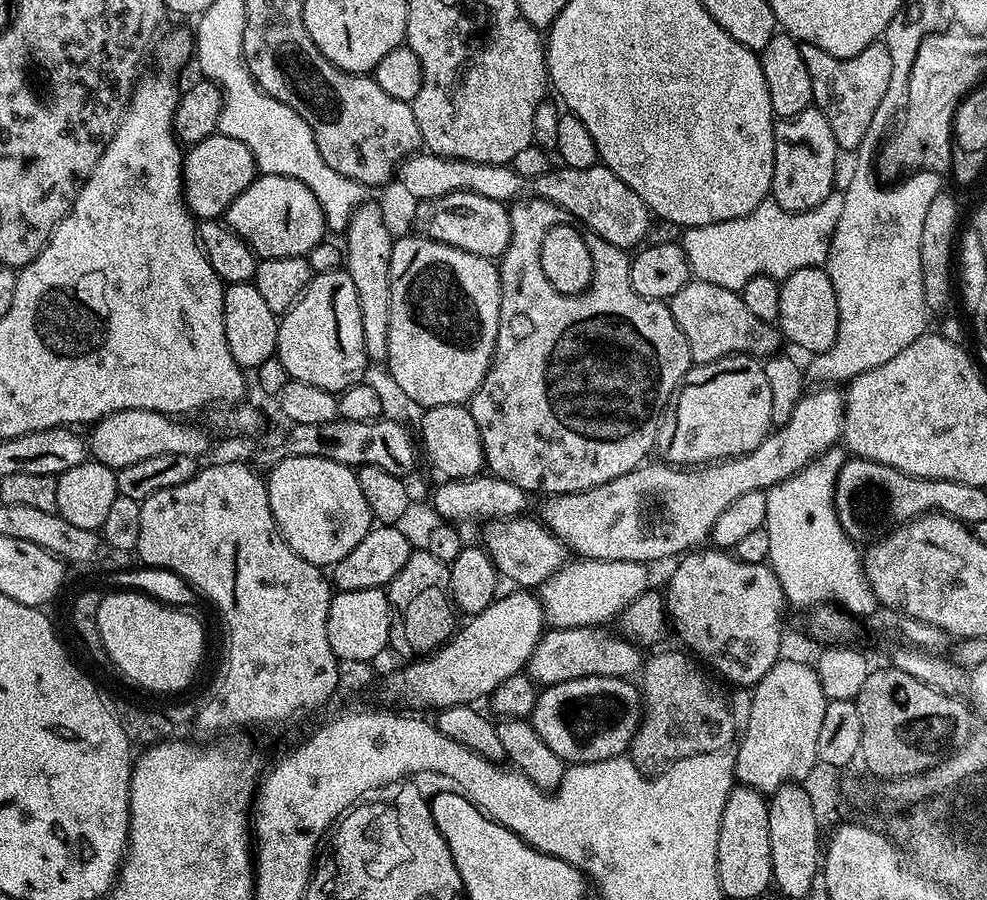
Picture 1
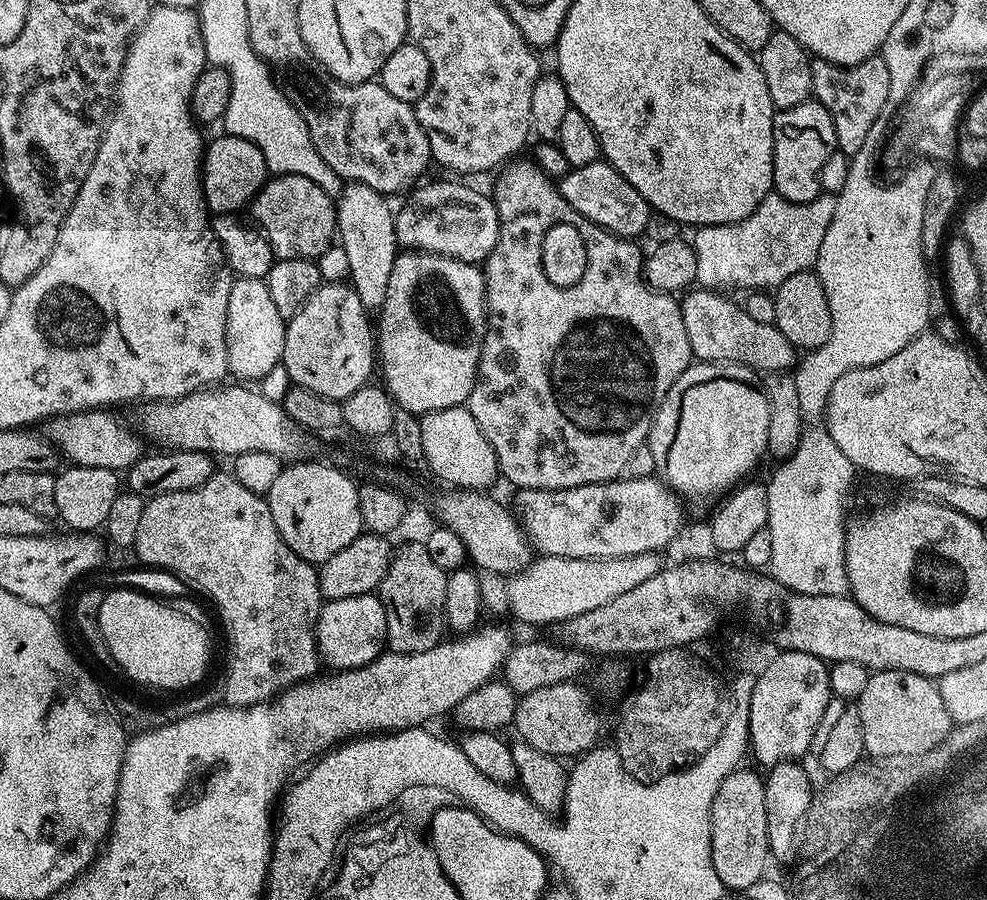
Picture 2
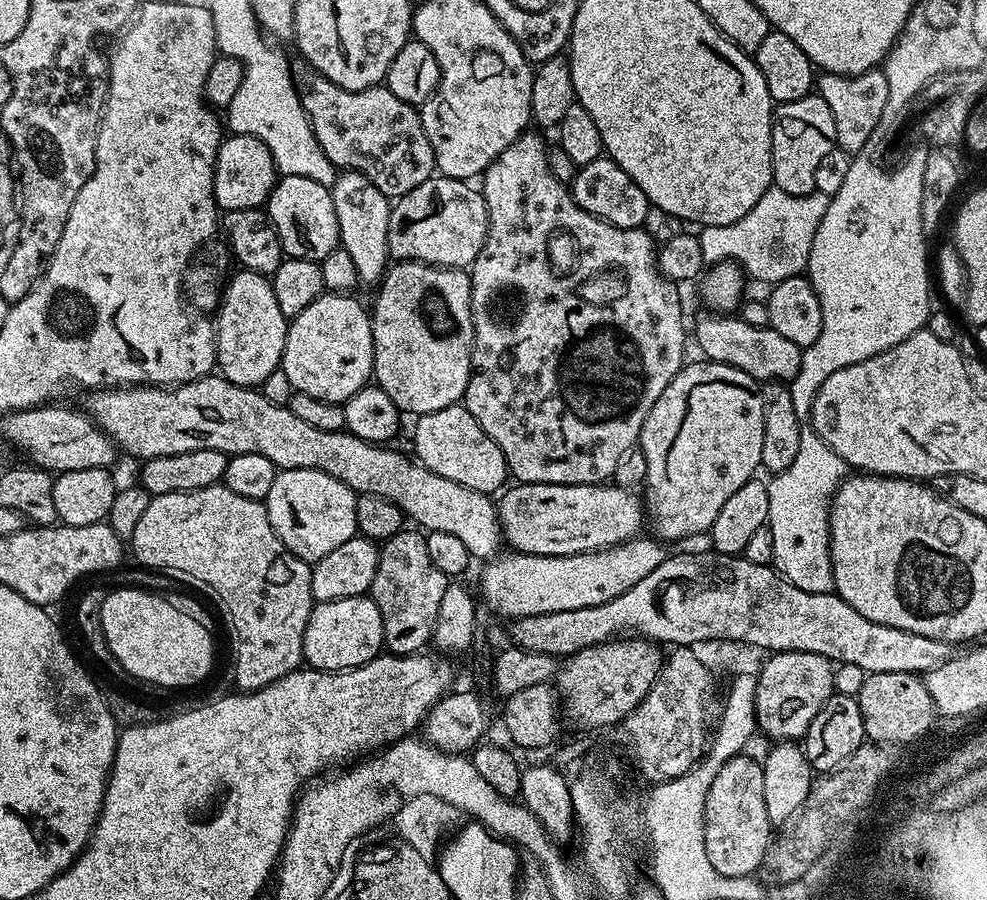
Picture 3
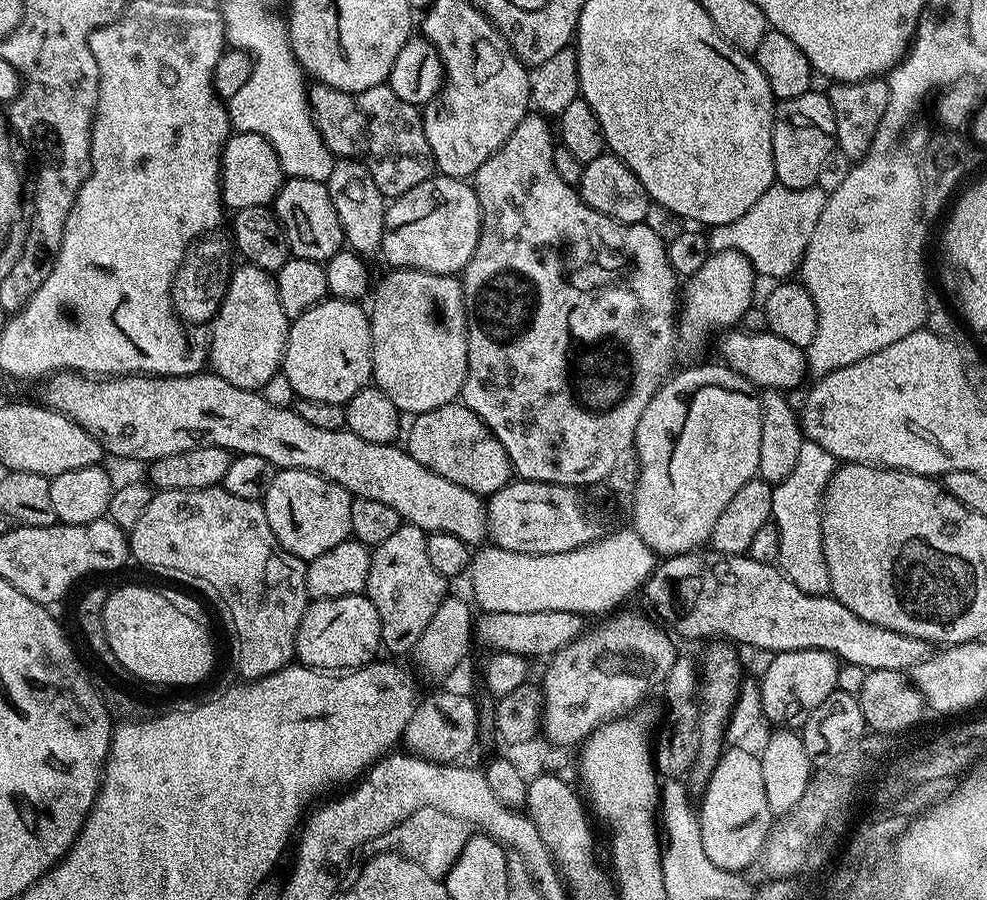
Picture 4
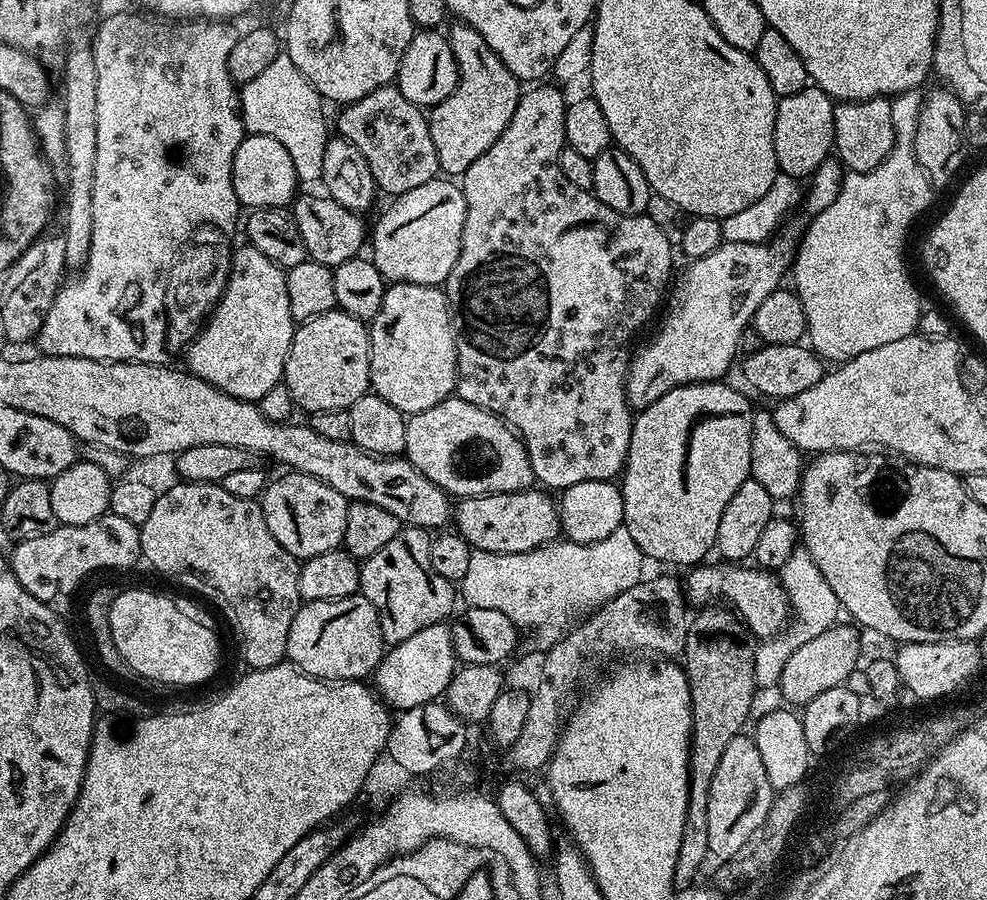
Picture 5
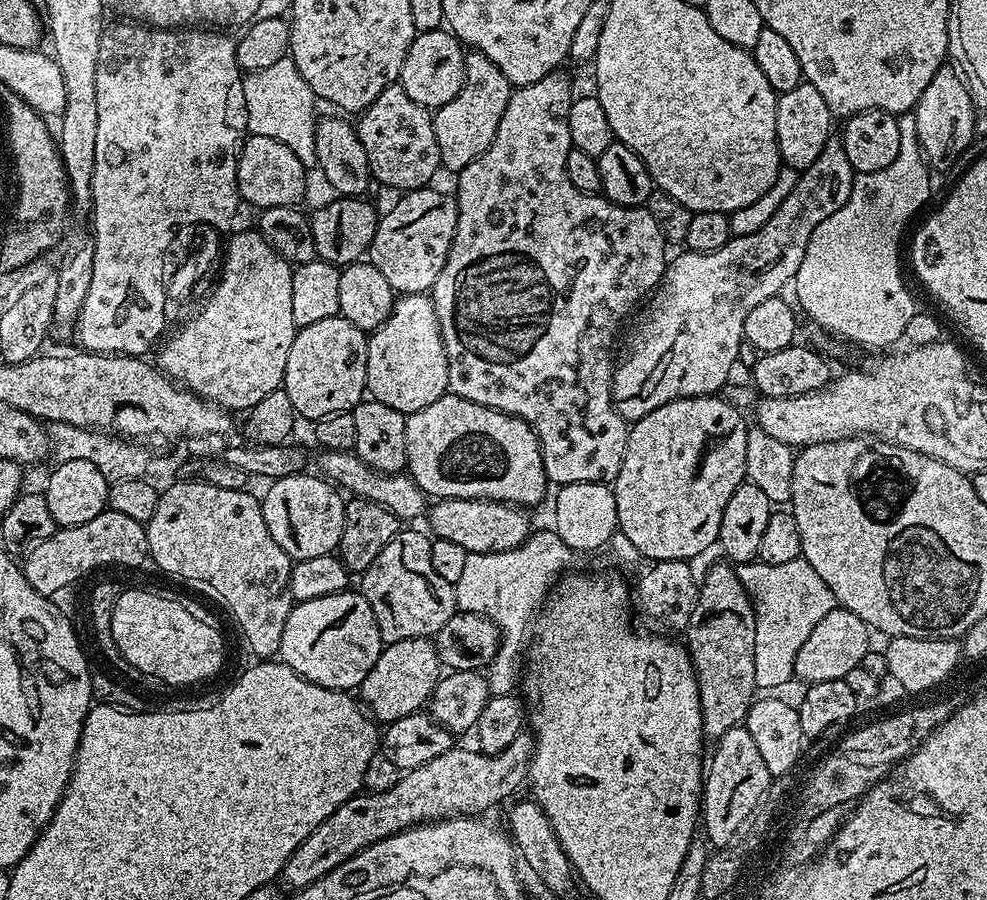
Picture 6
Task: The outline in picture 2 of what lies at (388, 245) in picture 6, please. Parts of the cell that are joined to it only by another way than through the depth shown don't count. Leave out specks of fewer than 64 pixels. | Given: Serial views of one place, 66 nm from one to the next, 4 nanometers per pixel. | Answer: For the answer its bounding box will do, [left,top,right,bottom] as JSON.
[395,180,500,265]

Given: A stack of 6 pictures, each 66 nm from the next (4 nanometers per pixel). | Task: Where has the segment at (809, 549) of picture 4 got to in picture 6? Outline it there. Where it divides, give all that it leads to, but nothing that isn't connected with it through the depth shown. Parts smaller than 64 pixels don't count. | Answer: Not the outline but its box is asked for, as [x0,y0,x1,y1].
[736,559,837,690]

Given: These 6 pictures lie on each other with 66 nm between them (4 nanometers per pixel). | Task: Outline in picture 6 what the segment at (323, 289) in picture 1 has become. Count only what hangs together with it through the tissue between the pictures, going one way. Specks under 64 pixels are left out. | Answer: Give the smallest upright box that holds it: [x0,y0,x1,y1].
[284,316,368,422]

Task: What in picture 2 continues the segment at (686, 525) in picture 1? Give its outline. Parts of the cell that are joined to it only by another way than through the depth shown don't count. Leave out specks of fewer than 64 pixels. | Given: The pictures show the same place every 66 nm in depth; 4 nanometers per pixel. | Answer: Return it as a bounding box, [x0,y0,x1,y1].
[514,476,685,559]

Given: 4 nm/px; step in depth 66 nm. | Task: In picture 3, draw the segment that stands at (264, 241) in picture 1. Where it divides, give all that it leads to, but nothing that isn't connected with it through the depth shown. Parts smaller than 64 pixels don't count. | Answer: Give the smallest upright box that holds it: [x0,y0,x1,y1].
[266,176,340,262]

